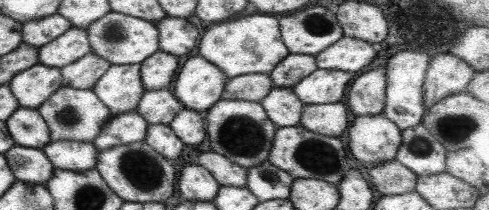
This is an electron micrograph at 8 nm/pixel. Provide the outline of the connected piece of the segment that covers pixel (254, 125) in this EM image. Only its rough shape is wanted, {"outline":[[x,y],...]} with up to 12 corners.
{"outline":[[220,99],[208,149],[244,168],[266,160],[277,127],[259,102]]}

